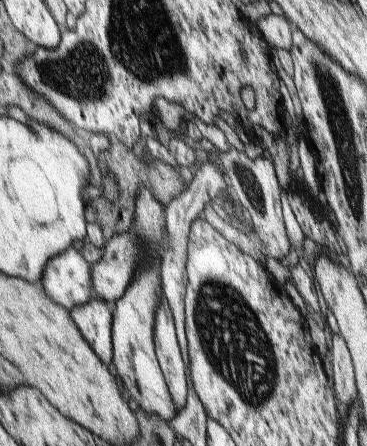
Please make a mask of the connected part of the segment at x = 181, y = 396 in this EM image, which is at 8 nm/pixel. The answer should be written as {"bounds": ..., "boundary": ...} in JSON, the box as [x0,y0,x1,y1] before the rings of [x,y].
{"bounds":[156,295,189,413],"boundary":[[[161,295],[164,303],[156,319],[157,355],[160,367],[167,377],[168,387],[171,389],[172,398],[175,400],[176,413],[179,413],[187,403],[189,393],[189,379],[187,366],[182,357],[180,345],[176,335],[173,314],[169,309],[168,301]]]}

